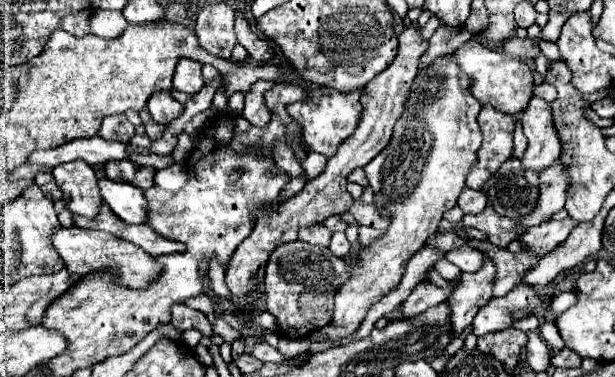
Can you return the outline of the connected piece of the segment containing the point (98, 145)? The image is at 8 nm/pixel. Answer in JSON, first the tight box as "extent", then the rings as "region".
{"extent":[27,137,127,167],"region":[[[89,137],[89,139],[75,139],[71,143],[63,143],[63,147],[53,147],[51,151],[33,151],[27,159],[27,163],[41,165],[41,167],[57,167],[65,161],[83,159],[85,163],[103,165],[111,159],[127,159],[127,145],[125,143],[111,143],[101,137]]]}

